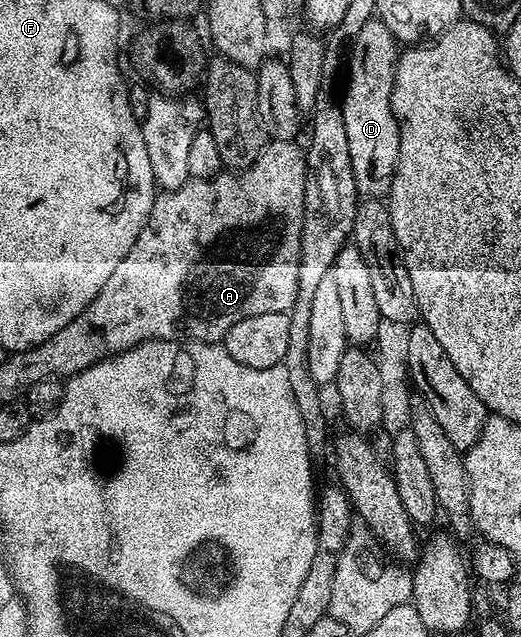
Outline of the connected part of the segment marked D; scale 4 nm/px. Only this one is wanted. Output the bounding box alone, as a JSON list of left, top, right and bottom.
[339,17,400,200]

